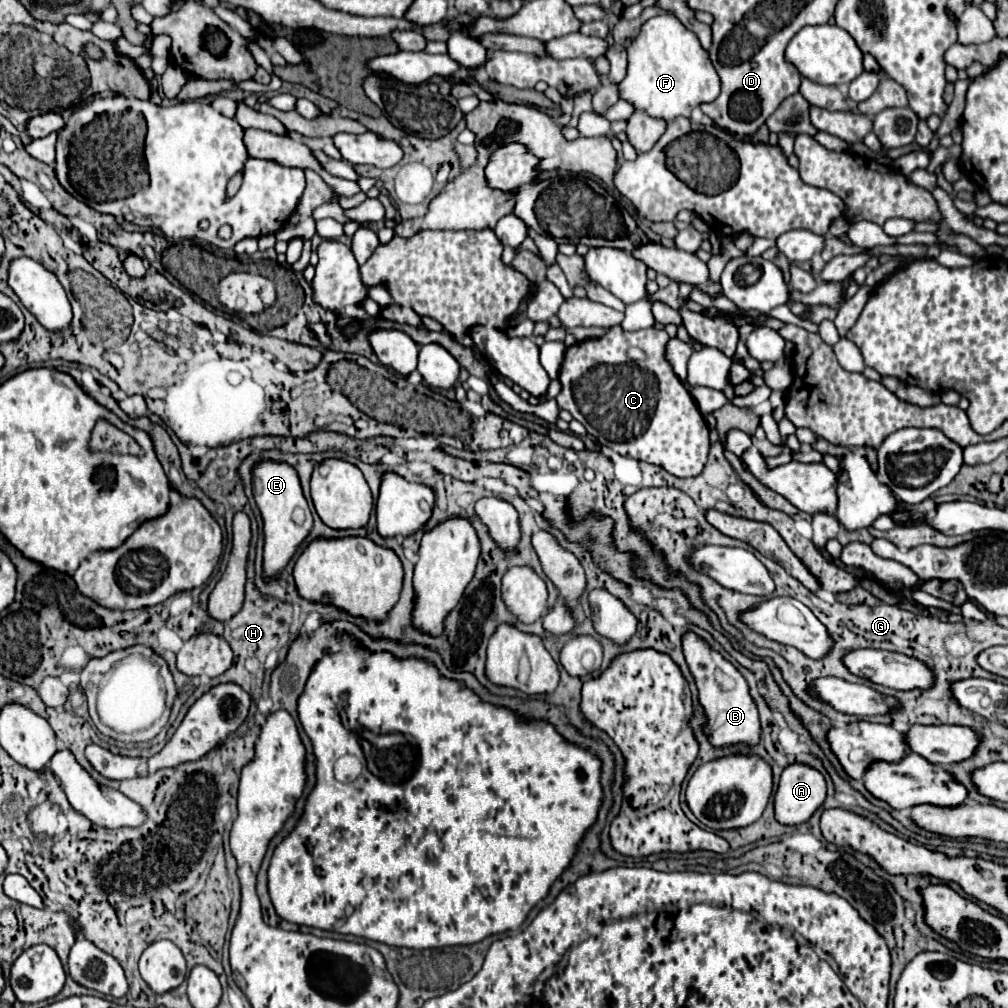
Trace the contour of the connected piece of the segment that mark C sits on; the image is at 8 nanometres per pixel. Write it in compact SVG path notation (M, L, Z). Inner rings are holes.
M612 326L600 338L576 342L566 350L562 360L558 376L562 390L556 396L556 402L560 408L568 410L580 424L584 424L586 432L602 446L612 448L620 456L650 462L662 466L674 476L688 478L702 472L710 448L710 438L708 426L694 398L672 372L670 364L664 360L664 344L668 342L668 338L670 336L666 334L666 330L656 326L638 332L626 332L622 326ZM632 348L638 348L642 352L638 360L632 360L628 356Z

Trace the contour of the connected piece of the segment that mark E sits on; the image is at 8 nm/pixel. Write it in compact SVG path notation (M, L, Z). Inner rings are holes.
M276 460L256 462L256 466L252 468L252 490L264 520L264 576L272 578L280 574L280 570L288 564L288 560L296 552L298 544L308 536L312 528L312 514L302 494L298 472L288 462L276 462ZM296 508L304 510L304 522L300 524L294 520Z

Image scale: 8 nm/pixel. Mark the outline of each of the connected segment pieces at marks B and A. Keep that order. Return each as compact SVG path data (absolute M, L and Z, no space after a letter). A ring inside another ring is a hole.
M686 632L682 636L682 648L688 662L688 668L696 680L698 692L700 692L700 704L704 706L704 712L708 716L708 724L704 732L708 734L710 742L714 746L730 746L730 744L758 744L760 740L760 722L758 722L758 708L750 696L748 682L740 674L740 670L728 662L720 652L712 650L700 636L694 632ZM718 676L726 676L732 680L732 688L722 688L718 682Z
M788 764L780 776L774 812L780 824L802 824L826 798L824 776L808 764Z

